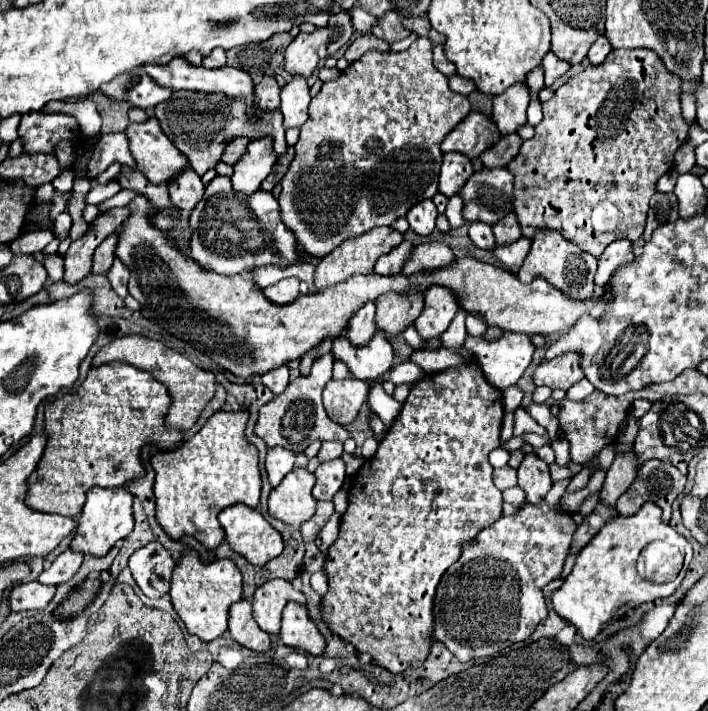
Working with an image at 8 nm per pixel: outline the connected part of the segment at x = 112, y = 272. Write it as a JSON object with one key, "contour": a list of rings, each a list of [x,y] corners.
{"contour":[[[113,261],[113,267],[109,269],[107,277],[109,277],[109,281],[111,281],[111,285],[113,285],[115,293],[117,293],[121,299],[125,299],[125,297],[129,295],[129,291],[127,291],[127,283],[129,283],[129,269],[127,269],[123,263]]]}

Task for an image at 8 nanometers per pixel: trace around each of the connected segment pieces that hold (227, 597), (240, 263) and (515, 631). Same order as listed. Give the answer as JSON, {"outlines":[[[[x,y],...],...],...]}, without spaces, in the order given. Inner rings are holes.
{"outlines":[[[[185,549],[173,567],[169,595],[187,631],[203,641],[213,641],[225,633],[229,607],[241,599],[241,571],[229,559],[203,563],[195,549]]],[[[217,175],[205,187],[203,199],[193,207],[189,215],[189,227],[189,257],[203,269],[221,275],[249,275],[265,265],[289,267],[303,261],[303,253],[297,249],[297,239],[285,227],[279,203],[273,193],[259,189],[249,197],[239,197],[231,187],[229,177]],[[249,255],[267,255],[271,261],[249,261]]],[[[545,501],[539,507],[529,511],[529,505],[521,505],[517,513],[501,515],[501,519],[497,519],[493,525],[481,529],[473,541],[463,545],[457,563],[453,563],[441,577],[433,603],[435,621],[431,635],[433,639],[441,641],[459,661],[495,655],[517,641],[525,641],[547,617],[543,587],[561,575],[577,523],[573,521],[571,513],[555,511]]]]}

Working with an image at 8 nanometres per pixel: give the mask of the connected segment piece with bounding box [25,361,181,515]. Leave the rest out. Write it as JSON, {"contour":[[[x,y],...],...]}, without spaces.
{"contour":[[[113,361],[113,363],[105,363],[105,365],[99,365],[99,367],[91,367],[89,369],[89,375],[87,379],[83,381],[83,385],[73,391],[73,393],[67,393],[59,399],[53,399],[45,405],[45,435],[47,435],[47,445],[45,445],[45,451],[43,451],[43,457],[39,461],[39,465],[35,467],[35,471],[29,475],[27,479],[27,495],[25,495],[25,505],[29,509],[35,509],[35,511],[47,511],[47,513],[59,513],[59,515],[79,515],[81,513],[81,507],[85,503],[85,493],[99,485],[99,487],[121,487],[125,485],[127,481],[131,479],[137,479],[141,477],[145,471],[141,467],[141,461],[139,461],[139,451],[143,447],[143,443],[155,443],[159,449],[173,449],[177,443],[181,443],[181,431],[177,429],[167,429],[163,425],[163,417],[167,413],[171,405],[171,399],[169,399],[169,393],[165,389],[165,385],[161,385],[159,381],[155,381],[149,373],[137,369],[137,367],[131,367],[129,363],[123,363],[123,361]]]}

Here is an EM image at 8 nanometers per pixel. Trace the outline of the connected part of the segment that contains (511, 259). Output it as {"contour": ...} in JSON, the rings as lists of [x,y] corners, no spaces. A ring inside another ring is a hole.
{"contour":[[[521,237],[513,243],[505,243],[505,245],[497,245],[493,249],[493,255],[511,271],[511,273],[517,273],[519,267],[521,267],[521,261],[527,257],[531,249],[531,241]]]}

